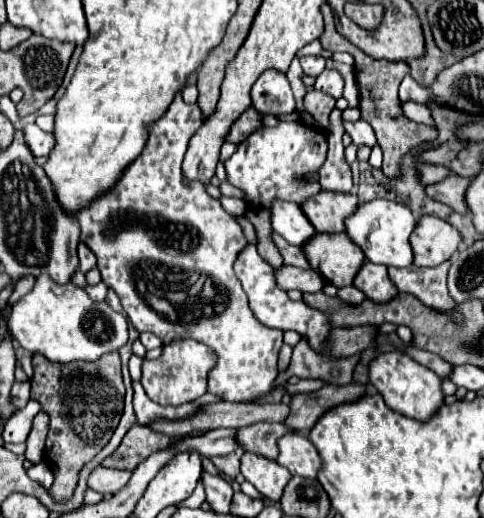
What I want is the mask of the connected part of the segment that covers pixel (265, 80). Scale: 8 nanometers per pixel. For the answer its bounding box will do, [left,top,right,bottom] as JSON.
[251,70,295,114]

